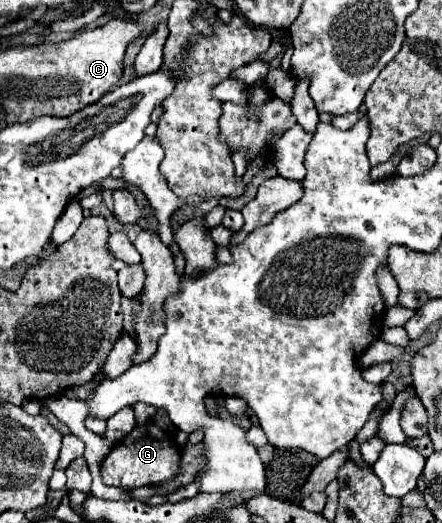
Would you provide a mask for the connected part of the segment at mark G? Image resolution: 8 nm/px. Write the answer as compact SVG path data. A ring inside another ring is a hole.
M152 422L136 426L120 444L112 448L112 452L104 458L100 466L102 482L108 486L118 486L124 490L134 490L142 486L154 486L178 474L182 452L180 448Z

